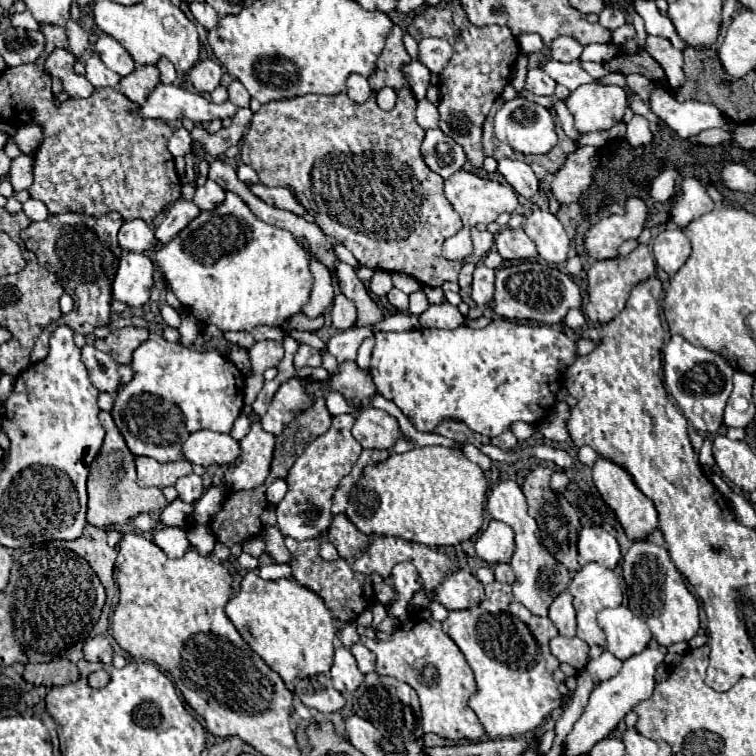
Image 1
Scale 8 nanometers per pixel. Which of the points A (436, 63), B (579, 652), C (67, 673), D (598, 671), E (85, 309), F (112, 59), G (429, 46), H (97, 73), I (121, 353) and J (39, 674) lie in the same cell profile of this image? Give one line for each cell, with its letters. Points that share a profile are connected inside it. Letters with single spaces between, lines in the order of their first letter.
A G
B
C J
D
E
F
H
I

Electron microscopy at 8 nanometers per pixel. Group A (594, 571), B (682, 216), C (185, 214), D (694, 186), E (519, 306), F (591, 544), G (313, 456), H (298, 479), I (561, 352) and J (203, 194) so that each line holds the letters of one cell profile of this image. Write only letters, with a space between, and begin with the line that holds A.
A
B D
C
E
F
G H
I
J

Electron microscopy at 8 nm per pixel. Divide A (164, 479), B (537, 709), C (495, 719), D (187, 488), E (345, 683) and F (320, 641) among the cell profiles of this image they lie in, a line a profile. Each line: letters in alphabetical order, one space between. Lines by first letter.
A
B C
D
E
F

